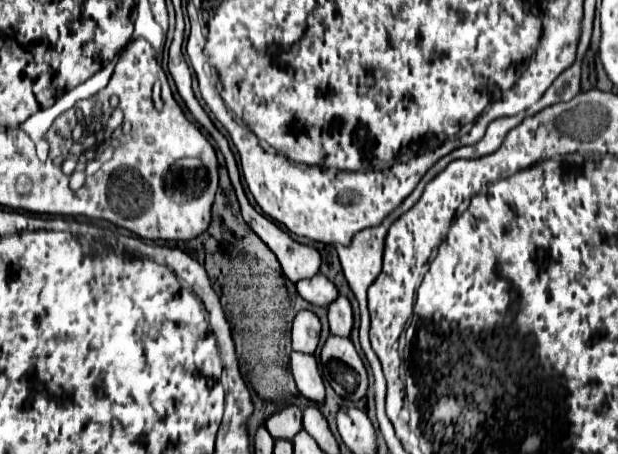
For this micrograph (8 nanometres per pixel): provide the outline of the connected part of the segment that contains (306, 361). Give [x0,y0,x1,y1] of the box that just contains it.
[289,351,325,403]

